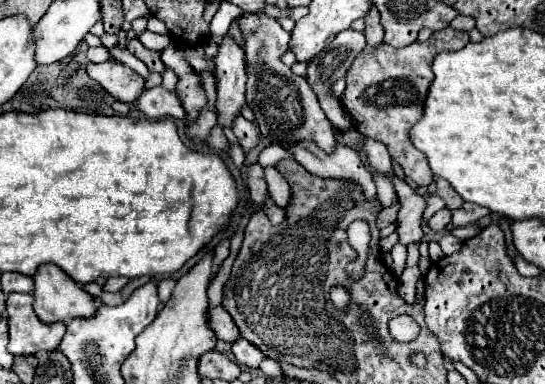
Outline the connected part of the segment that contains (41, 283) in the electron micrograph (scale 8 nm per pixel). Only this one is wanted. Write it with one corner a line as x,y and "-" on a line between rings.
53,263
39,265
33,279
33,309
45,323
89,317
97,309
95,299

